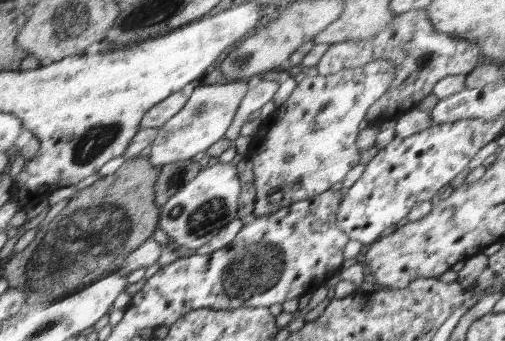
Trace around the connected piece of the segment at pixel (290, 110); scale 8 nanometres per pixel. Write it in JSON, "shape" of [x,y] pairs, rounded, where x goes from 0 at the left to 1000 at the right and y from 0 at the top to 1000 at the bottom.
{"shape":[[[737,173],[717,196],[681,205],[661,220],[634,223],[622,211],[610,220],[531,352],[523,355],[523,378],[531,393],[509,411],[511,446],[499,452],[503,545],[507,551],[507,592],[499,639],[529,633],[574,607],[576,598],[620,581],[651,557],[651,551],[681,528],[681,519],[709,481],[713,446],[705,431],[709,408],[709,364],[727,340],[731,320],[778,249],[784,232],[788,191],[776,173]]]}

